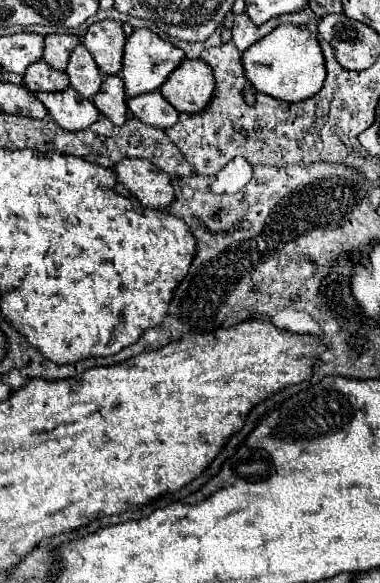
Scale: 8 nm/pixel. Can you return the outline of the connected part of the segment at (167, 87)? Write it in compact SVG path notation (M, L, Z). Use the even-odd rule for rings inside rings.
M186 58L168 76L160 92L178 112L196 114L208 106L214 88L216 88L216 80L212 68L200 58L196 60Z

